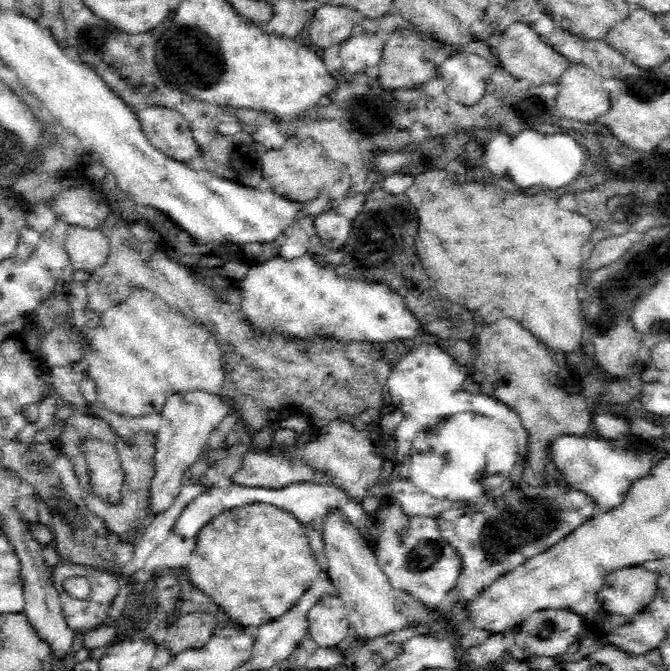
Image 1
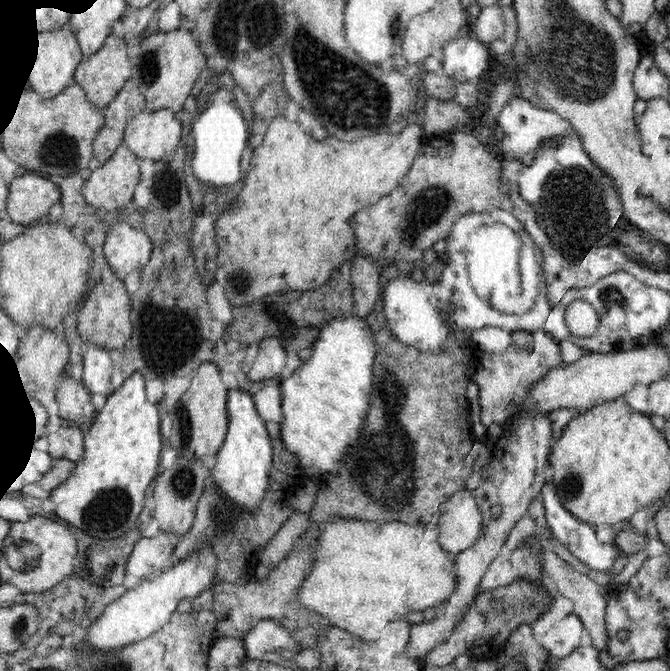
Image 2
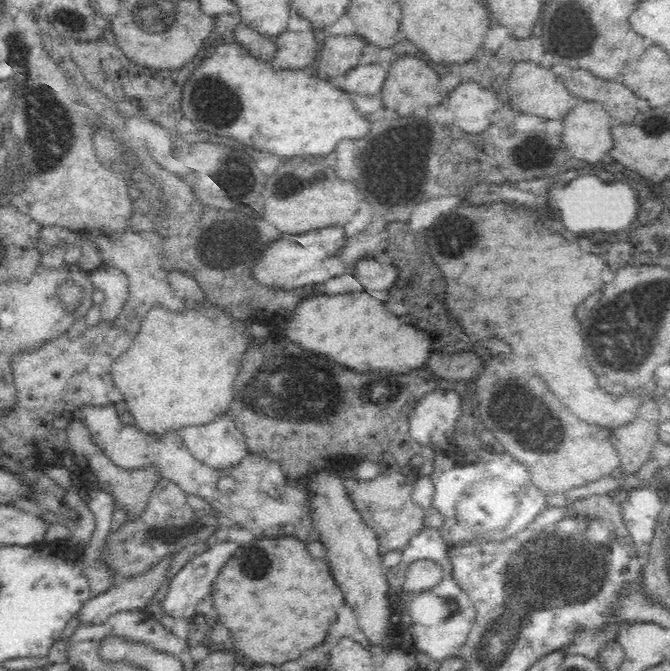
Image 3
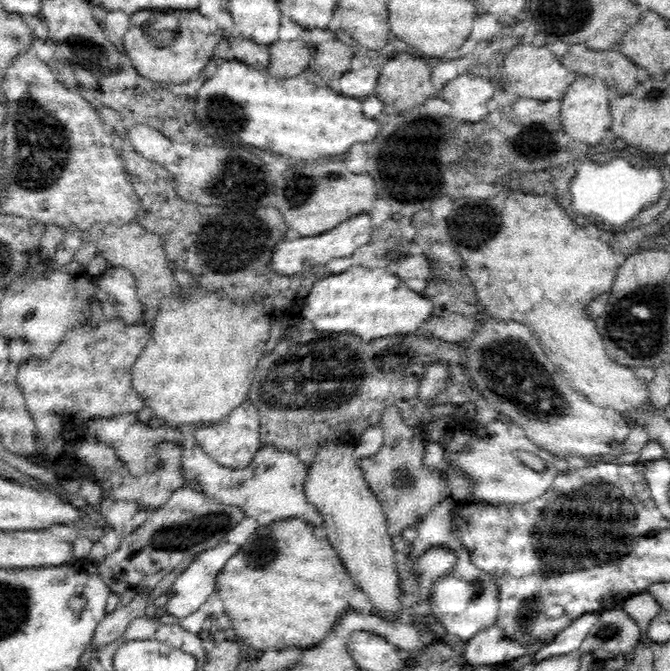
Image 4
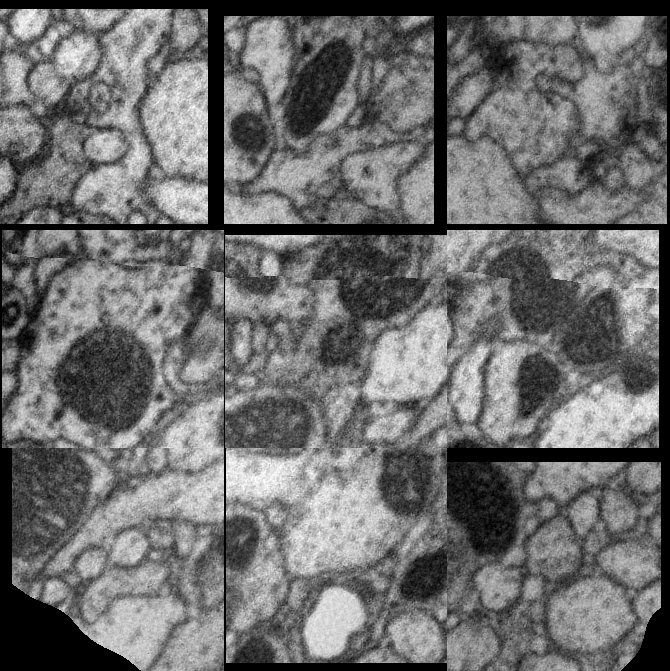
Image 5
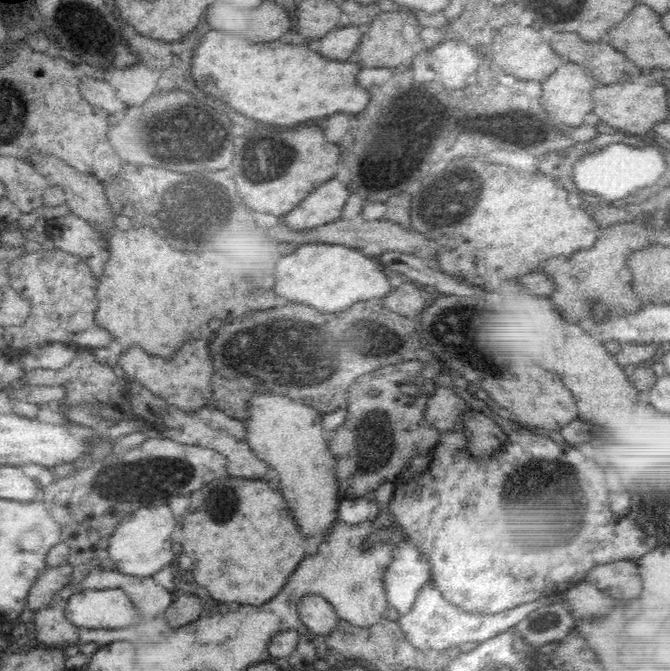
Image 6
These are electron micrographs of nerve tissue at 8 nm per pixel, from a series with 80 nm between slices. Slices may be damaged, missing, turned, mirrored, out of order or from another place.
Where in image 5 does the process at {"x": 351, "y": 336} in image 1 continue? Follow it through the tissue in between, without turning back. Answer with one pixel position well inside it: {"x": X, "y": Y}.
{"x": 408, "y": 364}

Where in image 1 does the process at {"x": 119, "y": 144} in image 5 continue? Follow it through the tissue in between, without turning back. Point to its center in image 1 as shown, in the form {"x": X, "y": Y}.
{"x": 328, "y": 621}

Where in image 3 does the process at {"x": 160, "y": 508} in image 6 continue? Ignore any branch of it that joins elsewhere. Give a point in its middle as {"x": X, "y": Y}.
{"x": 196, "y": 579}

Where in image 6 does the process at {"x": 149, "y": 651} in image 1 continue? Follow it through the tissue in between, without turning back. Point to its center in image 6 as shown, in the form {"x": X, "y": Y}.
{"x": 111, "y": 669}

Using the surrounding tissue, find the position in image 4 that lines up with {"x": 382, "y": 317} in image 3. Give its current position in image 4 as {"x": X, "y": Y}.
{"x": 386, "y": 292}

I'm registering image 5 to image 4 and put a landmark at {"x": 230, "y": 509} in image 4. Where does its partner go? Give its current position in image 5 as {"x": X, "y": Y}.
{"x": 307, "y": 130}

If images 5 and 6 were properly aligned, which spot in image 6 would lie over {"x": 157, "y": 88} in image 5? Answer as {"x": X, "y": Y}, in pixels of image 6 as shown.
{"x": 242, "y": 601}

